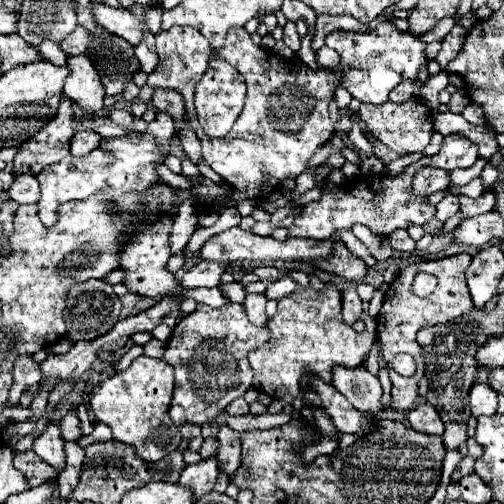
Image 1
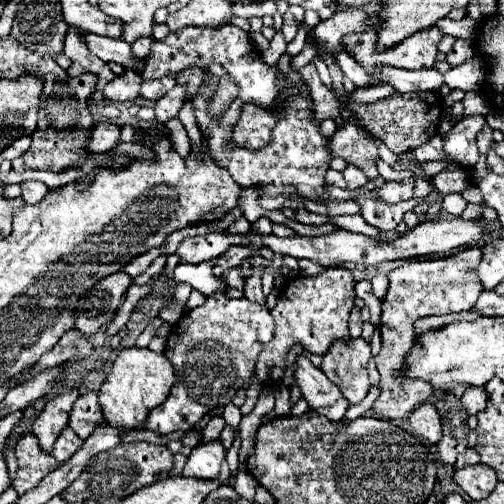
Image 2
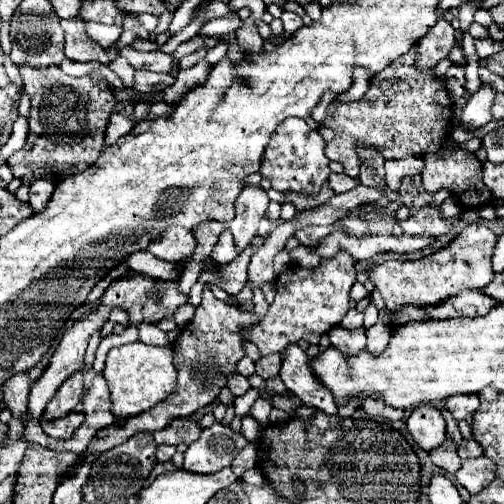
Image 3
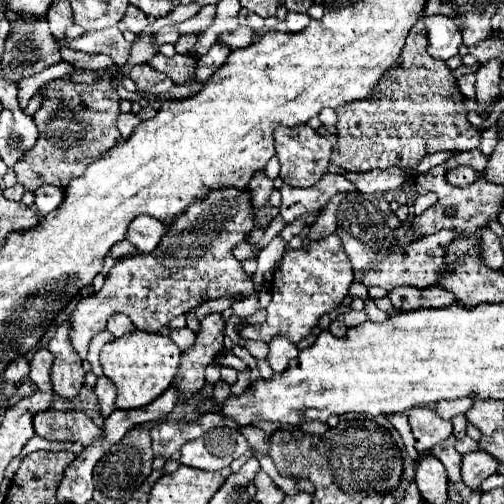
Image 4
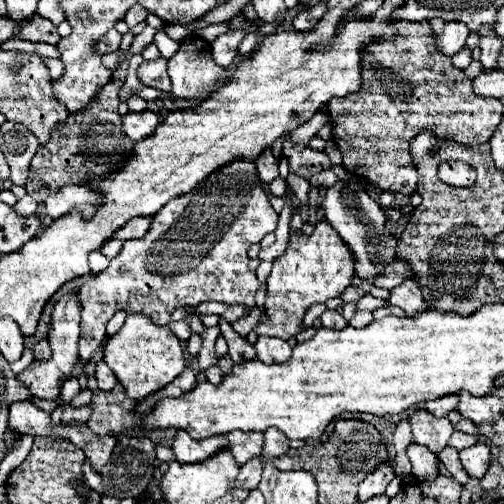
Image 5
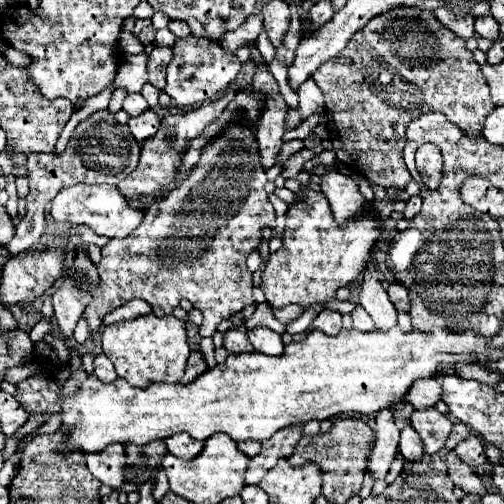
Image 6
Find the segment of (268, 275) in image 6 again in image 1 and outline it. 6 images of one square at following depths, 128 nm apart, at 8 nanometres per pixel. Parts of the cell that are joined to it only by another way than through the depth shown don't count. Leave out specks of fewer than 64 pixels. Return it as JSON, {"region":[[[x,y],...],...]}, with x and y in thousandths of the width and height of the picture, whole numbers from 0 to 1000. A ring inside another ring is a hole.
{"region":[[[647,563],[643,579],[627,579],[619,567],[591,567],[575,587],[552,595],[552,619],[532,635],[536,675],[492,706],[504,734],[504,770],[548,794],[563,782],[599,786],[611,806],[639,810],[619,754],[635,750],[639,758],[659,762],[663,726],[706,730],[722,718],[746,675],[746,635],[732,629],[724,645],[722,659],[706,659],[683,643],[675,619],[675,575],[663,563]],[[603,746],[607,770],[595,774]]]}

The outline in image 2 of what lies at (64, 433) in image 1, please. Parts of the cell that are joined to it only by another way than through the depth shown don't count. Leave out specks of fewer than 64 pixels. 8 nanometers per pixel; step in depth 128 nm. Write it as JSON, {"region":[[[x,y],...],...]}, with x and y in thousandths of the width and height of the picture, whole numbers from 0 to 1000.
{"region":[[[175,778],[151,794],[135,845],[159,865],[159,873],[171,873],[187,857],[194,837],[202,837],[202,833],[206,833],[206,825],[194,806],[194,782]]]}

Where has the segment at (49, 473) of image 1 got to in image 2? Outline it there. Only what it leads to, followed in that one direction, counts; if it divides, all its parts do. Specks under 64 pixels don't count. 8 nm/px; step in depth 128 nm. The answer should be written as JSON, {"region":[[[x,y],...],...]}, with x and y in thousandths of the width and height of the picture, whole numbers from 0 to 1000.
{"region":[[[48,861],[32,881],[32,909],[36,909],[36,933],[28,944],[28,972],[36,980],[48,980],[63,972],[95,937],[111,933],[111,913],[103,901],[91,901],[79,893],[71,865]]]}

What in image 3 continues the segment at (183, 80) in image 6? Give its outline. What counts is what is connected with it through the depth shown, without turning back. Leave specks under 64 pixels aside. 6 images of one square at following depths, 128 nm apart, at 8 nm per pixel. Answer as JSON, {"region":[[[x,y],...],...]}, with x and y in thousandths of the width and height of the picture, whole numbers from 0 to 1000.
{"region":[[[242,91],[234,99],[234,111],[250,115],[266,139],[298,139],[298,143],[349,143],[353,127],[345,123],[341,107],[325,103],[278,103],[266,99],[262,91]]]}

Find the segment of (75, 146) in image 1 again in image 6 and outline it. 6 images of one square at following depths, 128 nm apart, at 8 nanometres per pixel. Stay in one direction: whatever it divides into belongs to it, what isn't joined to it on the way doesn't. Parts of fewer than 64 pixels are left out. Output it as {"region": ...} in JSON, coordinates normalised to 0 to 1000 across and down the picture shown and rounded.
{"region":[[[290,218],[278,230],[254,238],[254,254],[274,282],[286,282],[286,278],[294,278],[294,270],[310,266],[313,250],[317,250],[317,234],[306,218]]]}

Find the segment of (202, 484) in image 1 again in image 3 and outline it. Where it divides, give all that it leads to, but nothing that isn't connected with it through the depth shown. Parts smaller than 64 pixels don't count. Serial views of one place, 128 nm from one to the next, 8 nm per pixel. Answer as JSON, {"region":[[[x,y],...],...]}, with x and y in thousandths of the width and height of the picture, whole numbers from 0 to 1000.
{"region":[[[421,841],[397,857],[397,869],[381,877],[365,901],[361,929],[385,940],[425,940],[464,913],[464,905],[492,881],[480,861],[468,861],[456,845]]]}

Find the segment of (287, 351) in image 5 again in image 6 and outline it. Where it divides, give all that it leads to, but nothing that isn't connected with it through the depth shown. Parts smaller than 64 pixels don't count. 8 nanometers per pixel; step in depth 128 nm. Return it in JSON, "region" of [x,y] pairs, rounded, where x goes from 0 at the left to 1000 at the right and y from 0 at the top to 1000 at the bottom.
{"region":[[[512,647],[512,651],[496,655],[492,671],[496,671],[500,687],[508,690],[508,698],[520,698],[532,706],[556,706],[563,698],[560,667],[548,663],[544,655],[528,651],[528,647]]]}

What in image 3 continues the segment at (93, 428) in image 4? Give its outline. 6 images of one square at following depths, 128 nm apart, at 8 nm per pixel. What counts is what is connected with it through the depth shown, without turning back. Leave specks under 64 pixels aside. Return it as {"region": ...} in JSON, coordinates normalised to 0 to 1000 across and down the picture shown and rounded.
{"region":[[[143,817],[143,821],[135,821],[135,825],[115,829],[115,833],[103,833],[103,837],[91,837],[91,833],[87,833],[87,837],[83,837],[83,849],[87,849],[87,857],[91,857],[95,865],[103,865],[103,869],[135,873],[163,837],[167,837],[167,821]]]}

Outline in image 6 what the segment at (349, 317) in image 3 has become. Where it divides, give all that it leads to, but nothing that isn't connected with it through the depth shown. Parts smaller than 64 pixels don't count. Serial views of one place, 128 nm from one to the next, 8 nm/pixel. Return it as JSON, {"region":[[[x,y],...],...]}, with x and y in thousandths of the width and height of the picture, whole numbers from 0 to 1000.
{"region":[[[714,603],[702,611],[698,631],[702,631],[702,651],[706,651],[706,655],[714,655],[714,659],[734,659],[734,655],[742,655],[738,631],[730,627],[730,619],[722,619],[722,611],[714,611]]]}

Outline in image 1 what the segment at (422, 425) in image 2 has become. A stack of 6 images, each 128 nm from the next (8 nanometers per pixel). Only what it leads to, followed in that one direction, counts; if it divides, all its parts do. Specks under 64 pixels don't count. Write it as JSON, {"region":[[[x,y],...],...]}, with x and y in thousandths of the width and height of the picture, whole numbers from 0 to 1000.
{"region":[[[833,798],[825,810],[810,817],[806,829],[813,837],[813,849],[821,849],[825,857],[861,861],[861,865],[877,865],[881,857],[881,837],[873,833],[873,821],[853,798]]]}

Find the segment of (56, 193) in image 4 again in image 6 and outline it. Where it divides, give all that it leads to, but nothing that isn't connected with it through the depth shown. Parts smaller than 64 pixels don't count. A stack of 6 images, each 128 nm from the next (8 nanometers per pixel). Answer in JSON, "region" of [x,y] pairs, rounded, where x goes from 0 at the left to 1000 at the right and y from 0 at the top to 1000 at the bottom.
{"region":[[[155,365],[139,373],[123,373],[115,389],[99,405],[99,425],[107,437],[123,440],[143,440],[147,448],[167,444],[179,448],[190,464],[210,468],[210,472],[246,472],[262,464],[282,437],[282,421],[262,417],[246,389],[234,381],[230,369],[198,365],[198,369],[175,369],[175,365]]]}

